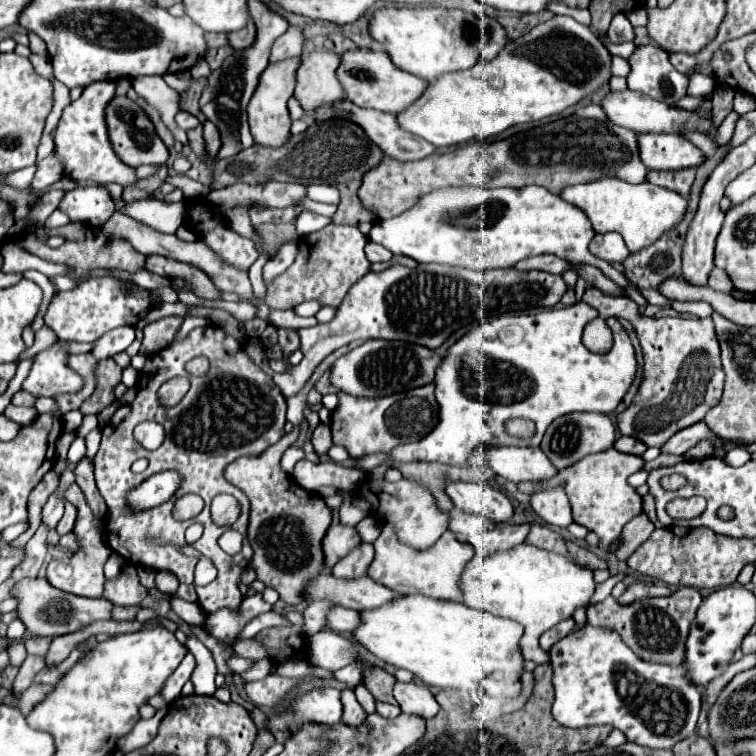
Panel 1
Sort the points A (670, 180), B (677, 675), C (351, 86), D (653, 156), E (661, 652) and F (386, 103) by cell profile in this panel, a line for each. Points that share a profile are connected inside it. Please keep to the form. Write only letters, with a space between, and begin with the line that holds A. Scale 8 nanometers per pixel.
A
B
C F
D
E

